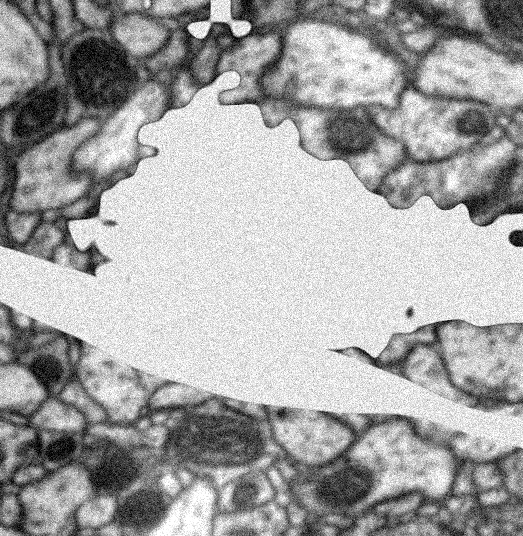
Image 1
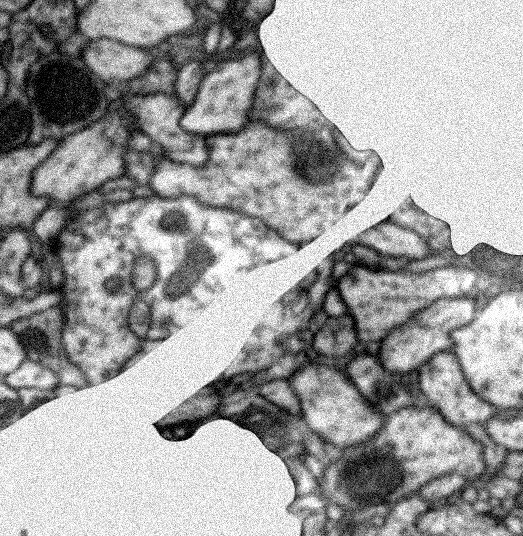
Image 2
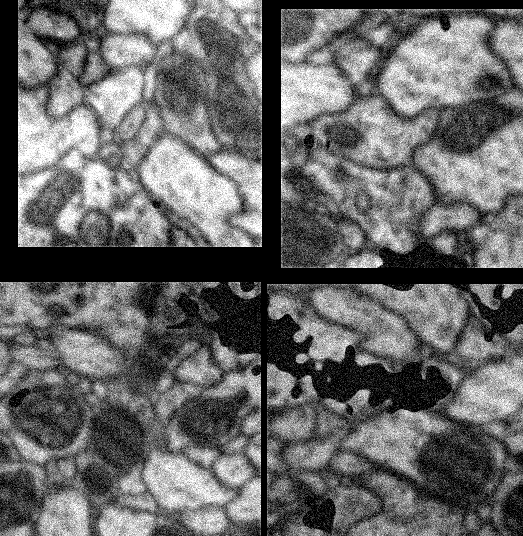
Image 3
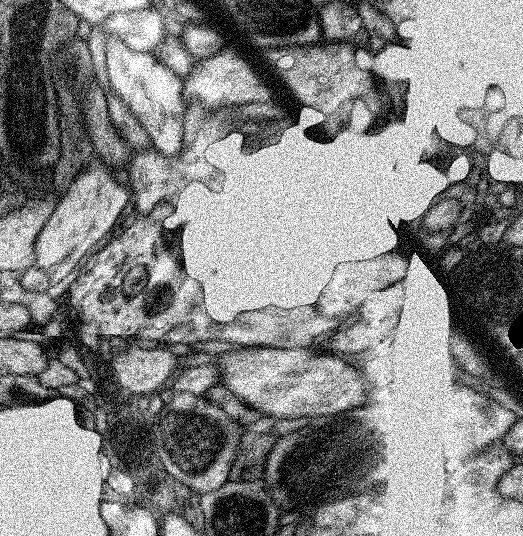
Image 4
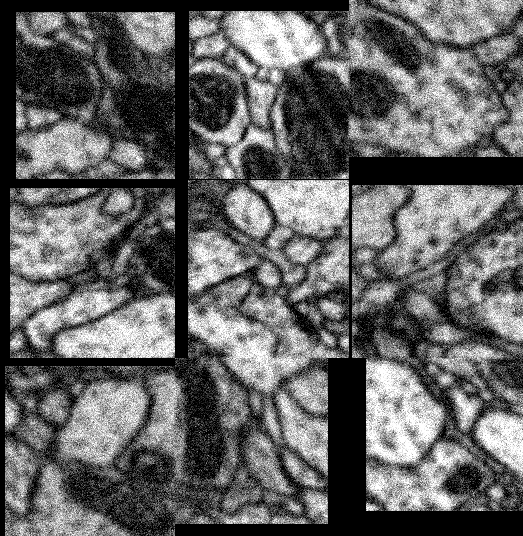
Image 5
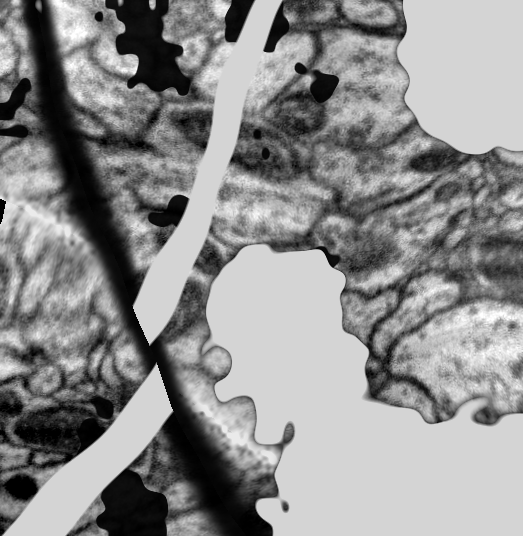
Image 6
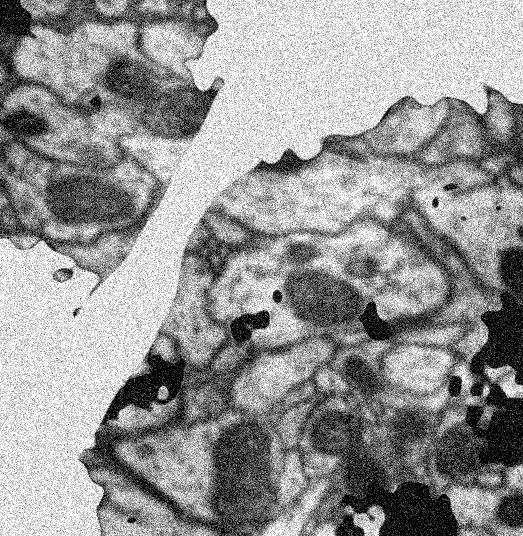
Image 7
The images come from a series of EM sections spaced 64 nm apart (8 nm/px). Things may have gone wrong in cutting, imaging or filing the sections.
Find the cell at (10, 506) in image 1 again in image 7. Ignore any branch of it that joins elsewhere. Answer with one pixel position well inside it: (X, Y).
(522, 477)

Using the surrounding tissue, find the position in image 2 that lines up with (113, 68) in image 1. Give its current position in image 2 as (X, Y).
(78, 89)

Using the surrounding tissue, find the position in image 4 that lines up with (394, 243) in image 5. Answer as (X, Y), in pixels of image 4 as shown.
(32, 266)

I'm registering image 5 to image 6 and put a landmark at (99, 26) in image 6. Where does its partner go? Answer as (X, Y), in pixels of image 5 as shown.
(299, 358)

